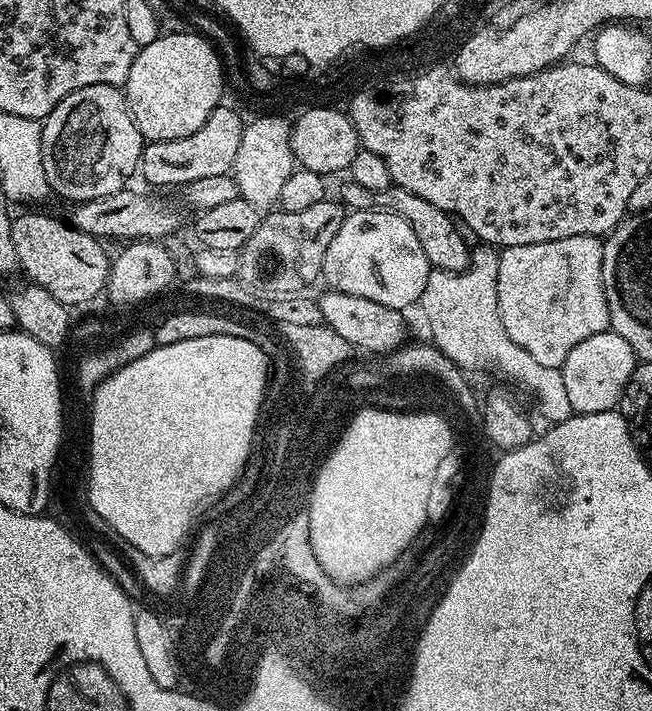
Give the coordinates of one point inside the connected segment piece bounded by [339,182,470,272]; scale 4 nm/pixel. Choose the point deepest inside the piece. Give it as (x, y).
(445, 252)

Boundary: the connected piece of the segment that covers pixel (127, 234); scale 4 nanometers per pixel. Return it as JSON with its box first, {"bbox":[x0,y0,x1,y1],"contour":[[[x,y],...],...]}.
{"bbox":[70,186,180,242],"contour":[[[126,186],[120,192],[106,194],[106,198],[94,198],[75,205],[70,217],[73,228],[82,230],[86,234],[119,242],[135,242],[138,240],[163,241],[180,224],[180,212],[176,208],[164,208],[160,200],[147,196],[144,192],[131,192]]]}

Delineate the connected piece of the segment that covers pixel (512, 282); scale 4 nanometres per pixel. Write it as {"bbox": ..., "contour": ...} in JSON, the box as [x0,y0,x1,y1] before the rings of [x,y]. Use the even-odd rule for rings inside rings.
{"bbox":[497,236,610,368],"contour":[[[575,236],[574,238],[558,238],[550,242],[538,242],[530,246],[510,246],[500,252],[498,262],[497,286],[497,310],[504,323],[504,335],[508,336],[518,346],[525,348],[541,366],[554,366],[559,368],[563,364],[566,354],[578,346],[578,342],[586,342],[586,338],[594,338],[594,334],[602,334],[609,331],[610,314],[608,313],[608,303],[604,293],[604,283],[602,282],[602,264],[604,262],[604,240],[599,236]]]}

